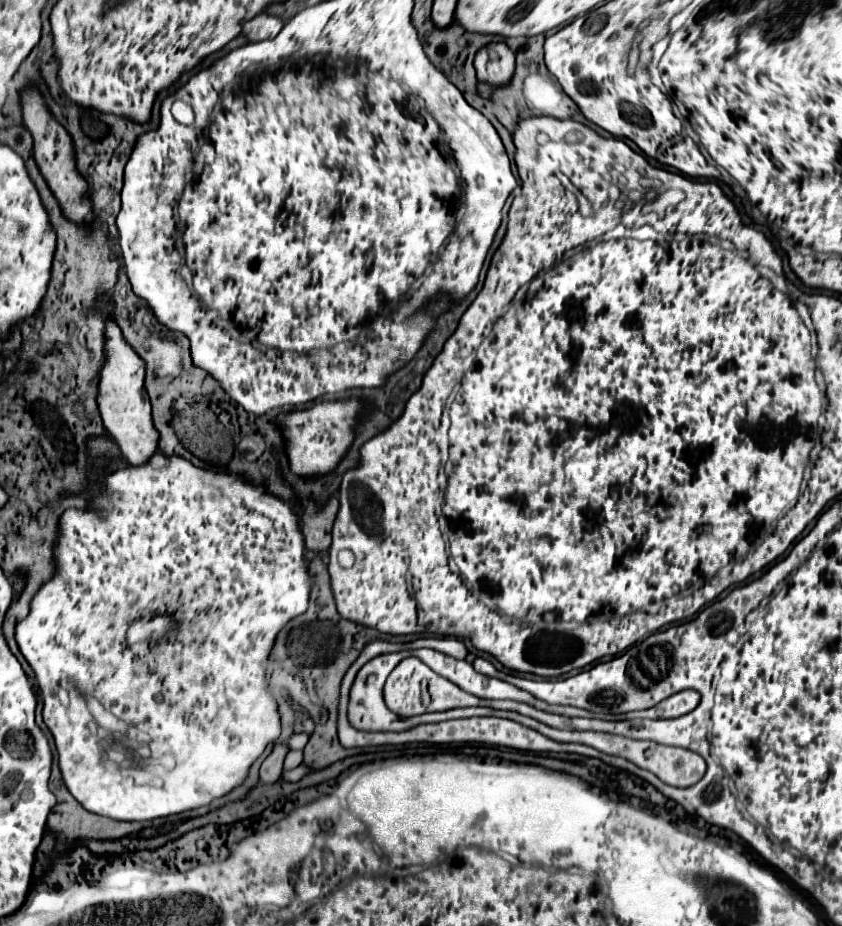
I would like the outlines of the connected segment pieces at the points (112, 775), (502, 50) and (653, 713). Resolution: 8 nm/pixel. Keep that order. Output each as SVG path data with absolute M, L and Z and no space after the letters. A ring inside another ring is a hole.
M156 454L148 464L128 466L124 470L108 474L104 480L106 480L106 490L102 490L90 502L90 510L68 508L60 516L60 536L54 546L54 560L56 560L58 570L56 570L54 578L50 582L46 582L34 596L34 600L30 604L30 614L26 616L26 620L16 626L16 642L20 646L22 656L28 660L28 664L32 666L32 670L38 678L38 688L40 688L43 700L43 721L54 736L54 742L56 742L56 748L60 754L62 780L64 780L68 792L88 812L94 812L100 816L108 816L114 820L128 820L128 822L154 820L160 816L178 814L178 812L192 810L198 806L208 806L214 798L228 794L232 788L236 788L246 778L250 764L264 752L264 748L268 744L272 744L274 740L278 740L280 716L276 712L276 702L274 702L274 698L268 690L268 684L264 680L264 662L276 642L278 632L284 628L284 624L308 608L312 578L308 576L306 560L304 560L306 546L304 546L304 552L300 550L300 540L304 540L304 536L298 526L298 516L294 514L294 510L288 504L284 504L282 500L278 500L276 496L266 494L262 488L248 484L240 476L232 476L232 474L224 474L224 472L204 476L202 468L196 468L192 462L188 462L184 458L178 458L178 456L166 458L162 454ZM154 614L167 614L176 622L178 630L172 626L169 629L170 633L166 632L159 636L157 644L151 644L152 637L146 641L138 642L138 644L126 644L126 630L130 628L130 624L136 622L138 618L149 619ZM68 676L74 676L76 682L80 686L84 686L114 716L126 722L128 726L142 728L148 734L150 742L146 748L148 750L146 758L142 758L142 756L126 758L124 748L122 748L122 756L120 756L120 752L114 754L114 752L106 752L106 748L100 748L100 740L94 730L90 730L89 722L92 719L90 712L87 706L79 700L79 711L82 711L80 713L83 716L81 719L74 719L74 730L80 730L84 734L76 734L76 732L72 732L72 728L68 728L68 706L64 706L62 698L60 698L60 692L62 692ZM80 736L86 738L88 744L76 744L76 738L80 738Z
M492 42L484 46L474 60L478 82L492 84L492 88L506 86L514 76L514 56L504 42Z
M682 690L666 700L662 700L654 708L642 710L640 718L680 718L680 716L692 712L698 706L698 702L700 702L700 694L696 690Z

